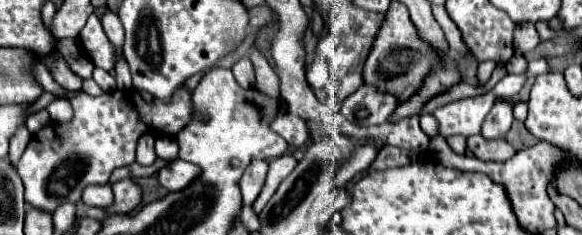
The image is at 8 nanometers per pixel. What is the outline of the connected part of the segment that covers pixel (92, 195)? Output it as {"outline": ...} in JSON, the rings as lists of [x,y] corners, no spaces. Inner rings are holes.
{"outline":[[[110,184],[102,186],[86,186],[82,194],[82,202],[86,206],[98,206],[98,208],[110,208],[114,204],[114,194]]]}

